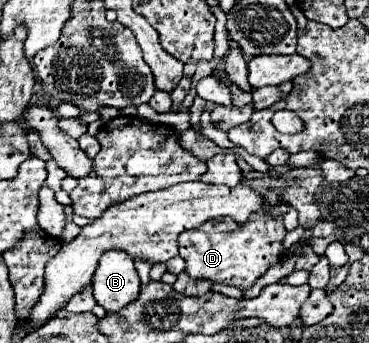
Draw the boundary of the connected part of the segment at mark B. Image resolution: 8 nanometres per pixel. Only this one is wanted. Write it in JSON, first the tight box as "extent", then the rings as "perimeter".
{"extent":[93,251,139,311],"perimeter":[[[107,251],[101,255],[93,275],[93,295],[105,311],[121,311],[137,299],[139,291],[139,275],[129,255],[121,251]]]}

